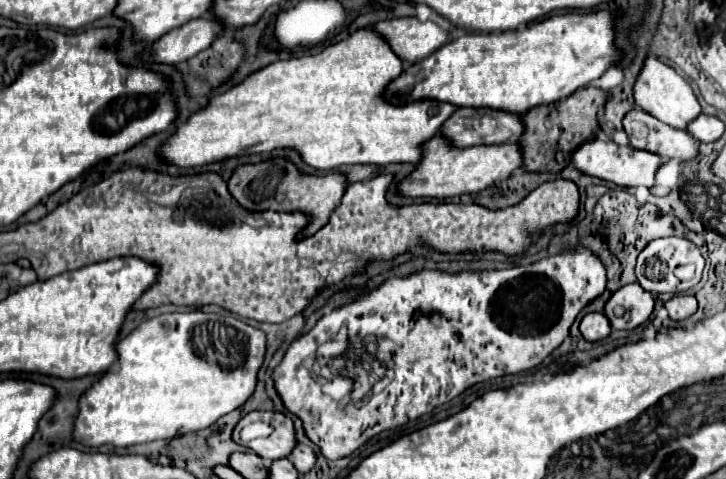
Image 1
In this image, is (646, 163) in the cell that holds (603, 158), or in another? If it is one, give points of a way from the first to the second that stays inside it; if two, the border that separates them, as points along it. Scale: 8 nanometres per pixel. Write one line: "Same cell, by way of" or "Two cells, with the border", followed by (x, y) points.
Same cell, by way of (618, 167)

